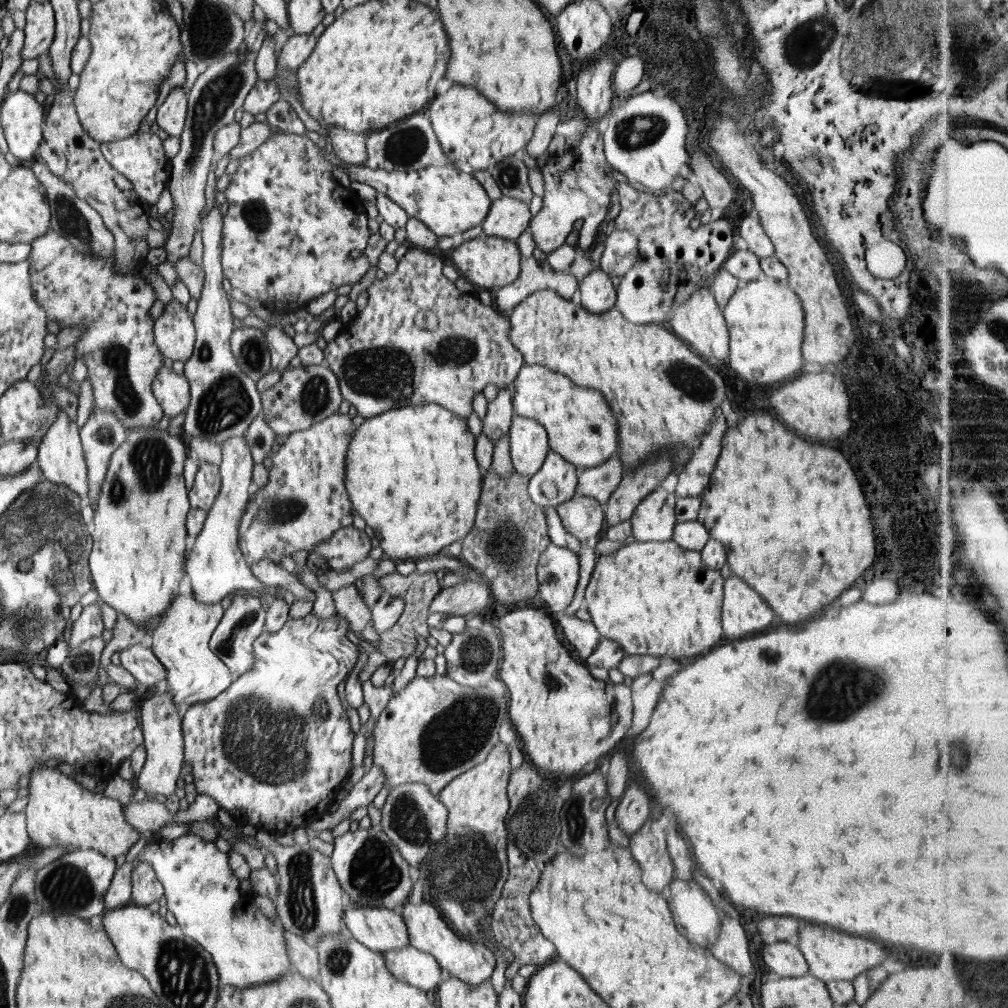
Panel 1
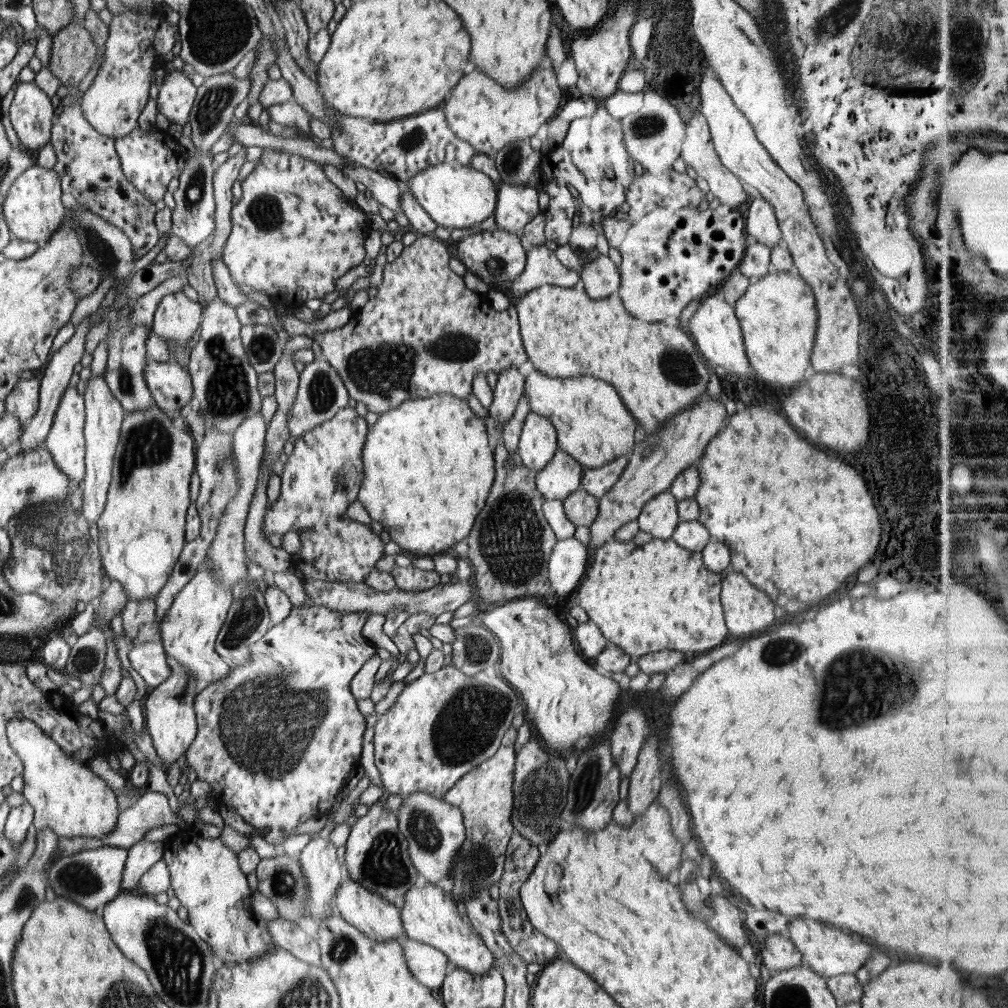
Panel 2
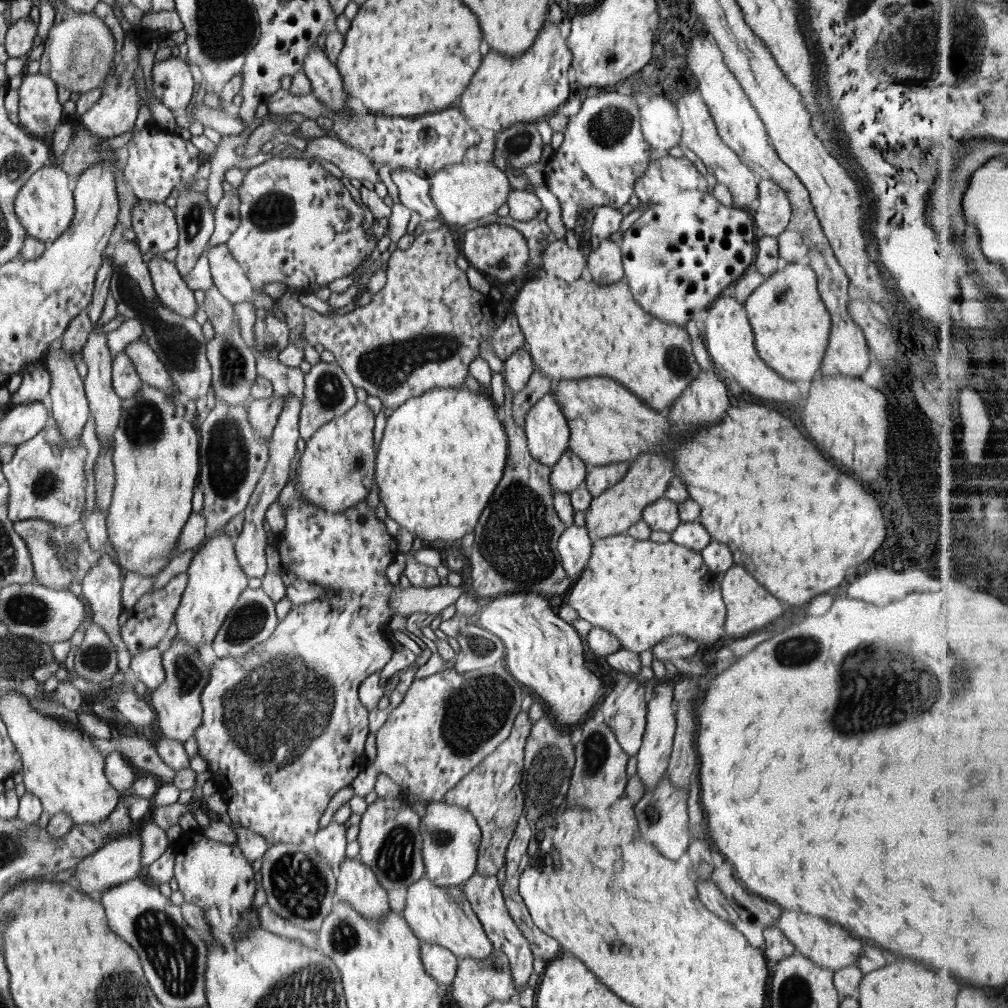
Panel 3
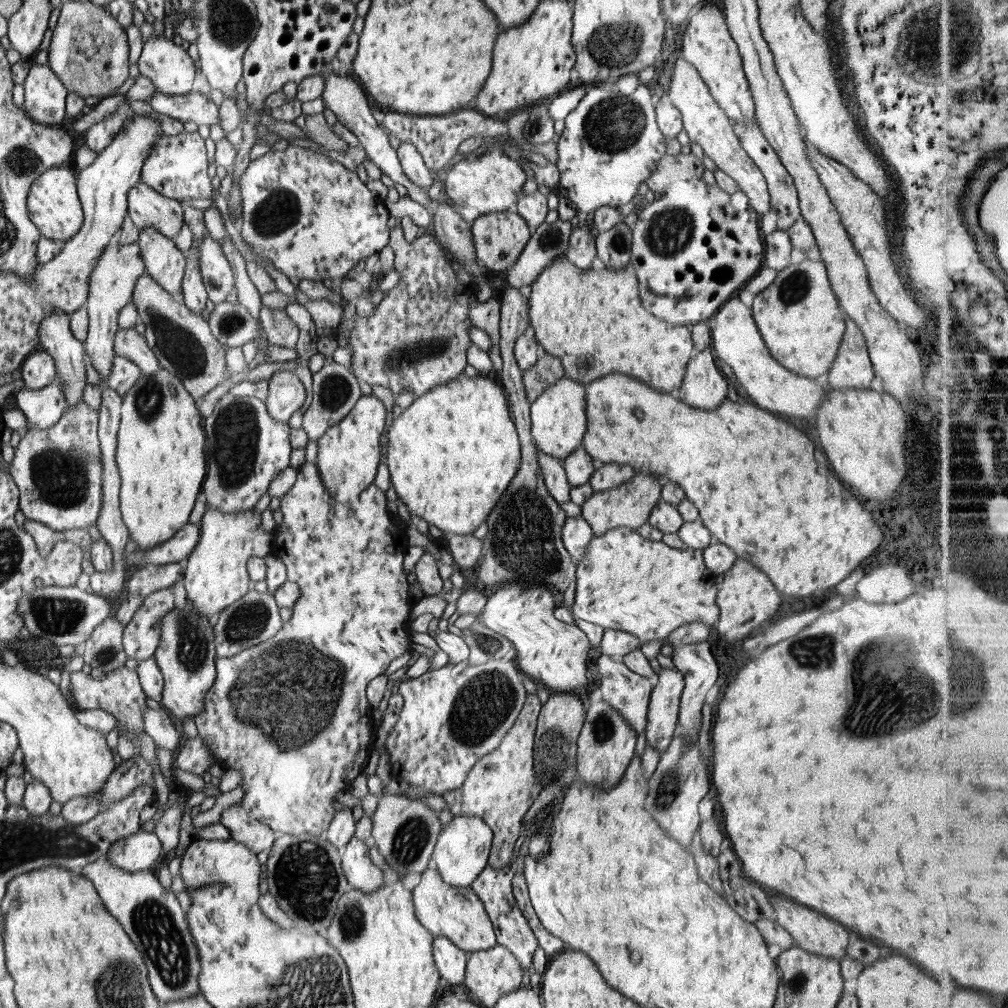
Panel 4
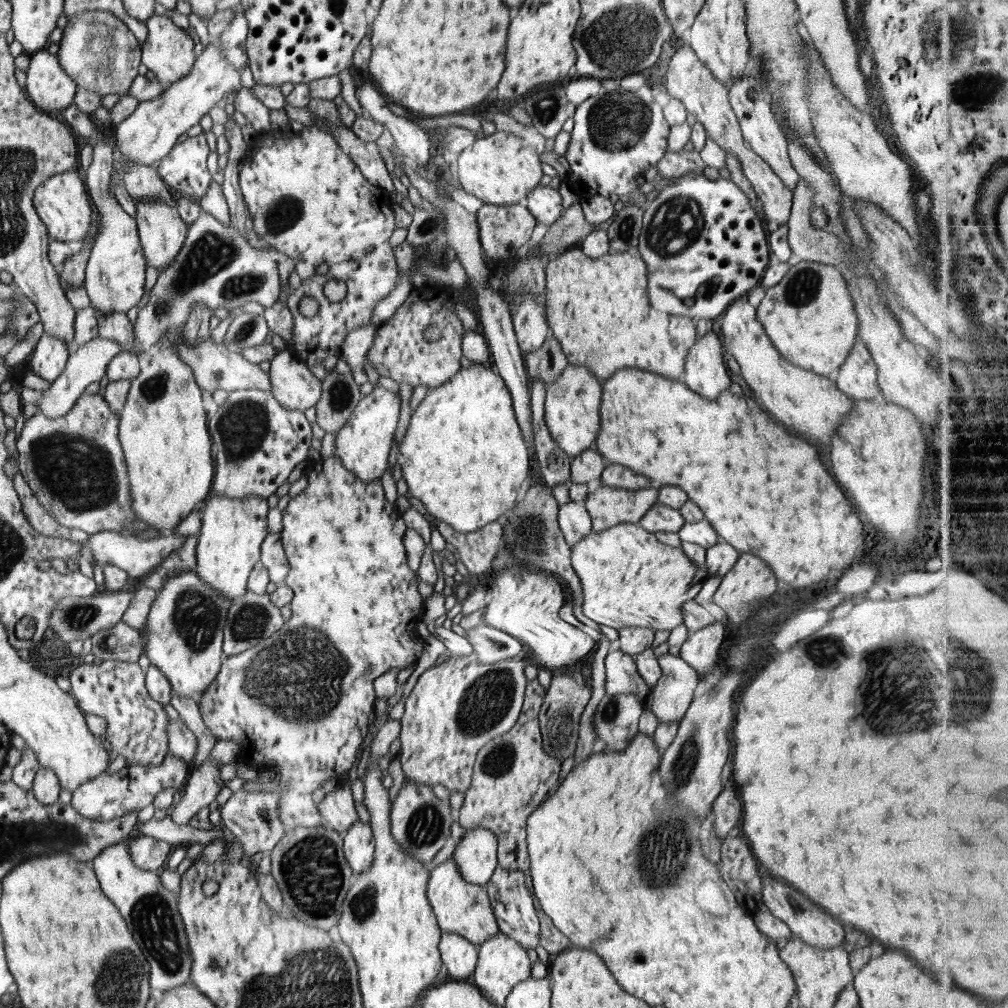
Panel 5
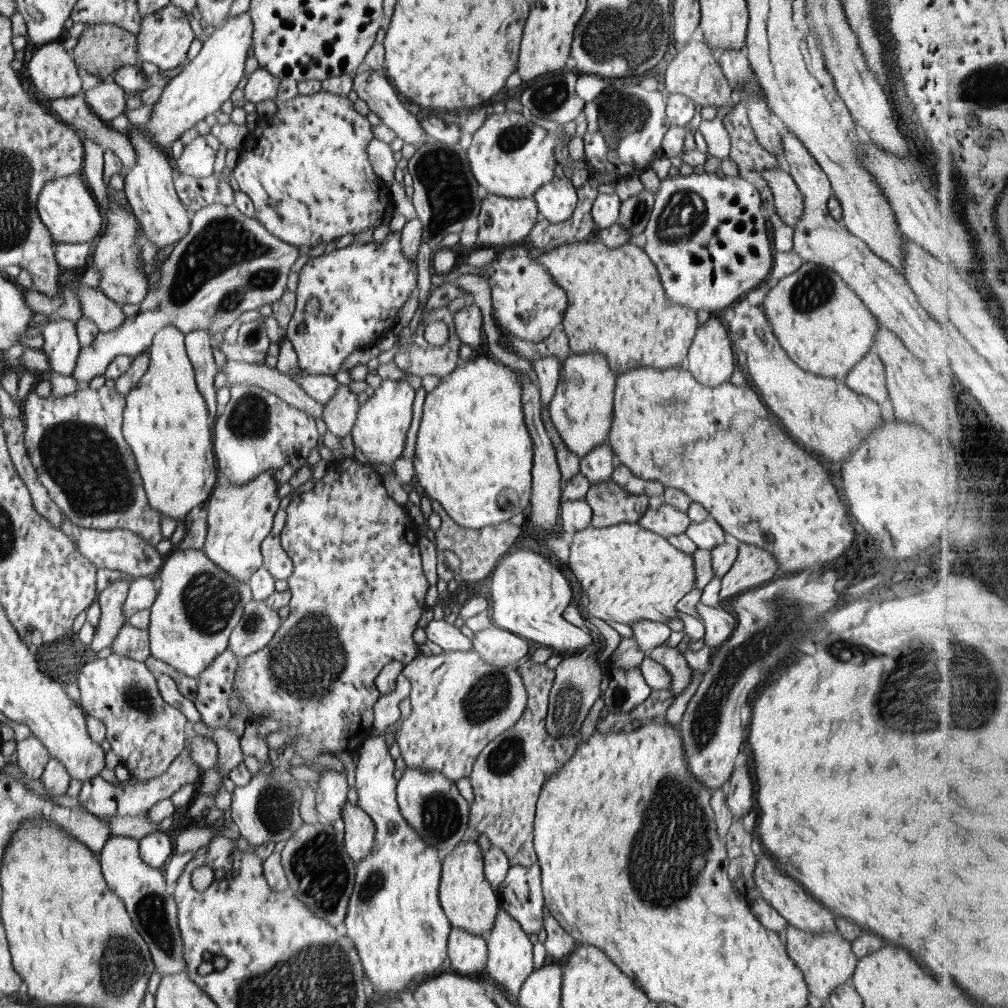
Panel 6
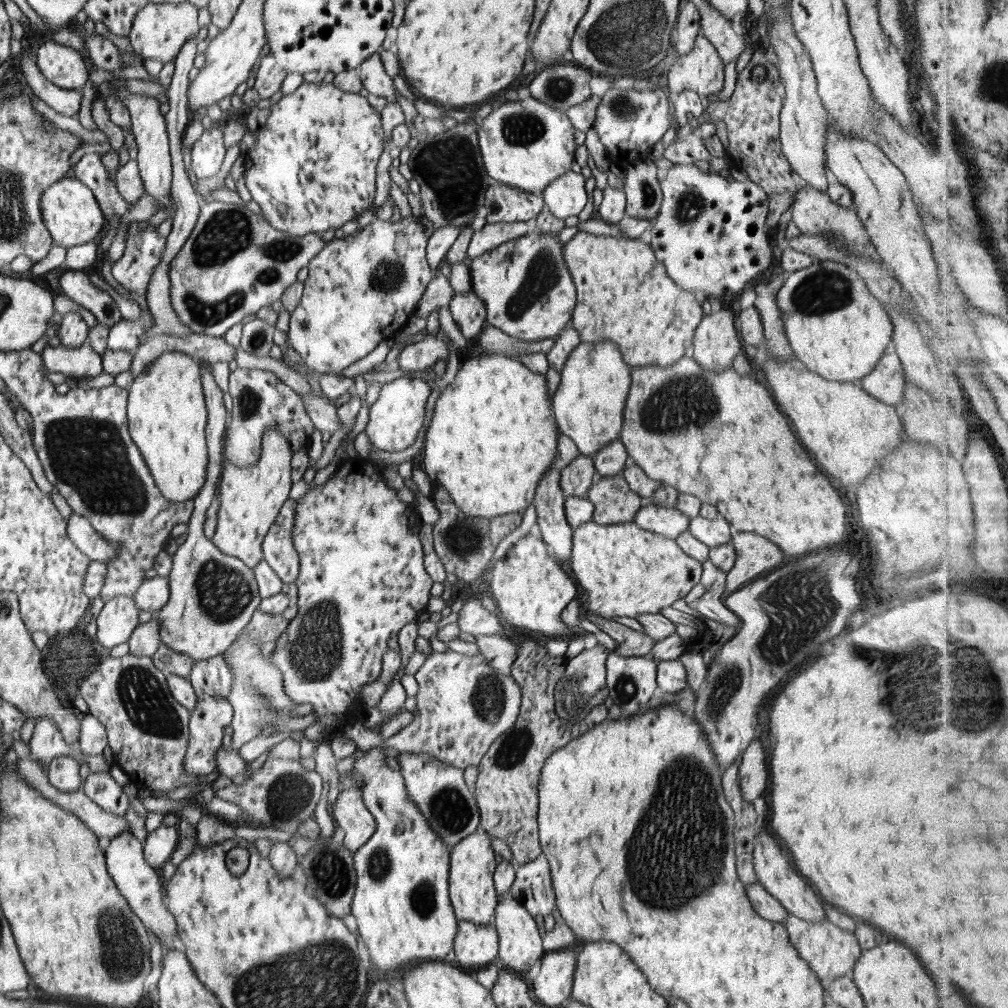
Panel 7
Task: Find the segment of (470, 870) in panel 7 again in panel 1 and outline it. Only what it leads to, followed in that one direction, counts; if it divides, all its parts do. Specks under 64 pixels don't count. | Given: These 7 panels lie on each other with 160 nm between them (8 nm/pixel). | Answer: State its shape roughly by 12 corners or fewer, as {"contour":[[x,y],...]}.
{"contour":[[427,898],[403,906],[409,943],[474,986],[497,963],[482,942],[460,938]]}

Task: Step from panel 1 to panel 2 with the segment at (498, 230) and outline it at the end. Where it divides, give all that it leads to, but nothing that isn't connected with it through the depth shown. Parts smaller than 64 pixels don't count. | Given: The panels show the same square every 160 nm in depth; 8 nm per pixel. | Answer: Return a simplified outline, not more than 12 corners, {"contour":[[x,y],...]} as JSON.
{"contour":[[499,184],[498,229],[522,230],[538,213],[541,188]]}

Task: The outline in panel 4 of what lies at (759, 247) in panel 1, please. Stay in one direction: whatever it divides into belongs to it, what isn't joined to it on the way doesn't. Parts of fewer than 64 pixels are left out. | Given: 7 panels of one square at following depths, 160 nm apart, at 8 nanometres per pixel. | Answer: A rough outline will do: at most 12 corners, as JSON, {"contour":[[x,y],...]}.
{"contour":[[757,121],[741,146],[766,177],[776,228],[788,230],[801,210],[797,188]]}

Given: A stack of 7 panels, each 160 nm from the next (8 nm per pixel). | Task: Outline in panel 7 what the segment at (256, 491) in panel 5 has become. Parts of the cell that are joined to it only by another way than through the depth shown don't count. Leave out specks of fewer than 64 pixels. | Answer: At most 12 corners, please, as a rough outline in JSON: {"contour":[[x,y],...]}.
{"contour":[[271,371],[229,374],[232,422],[224,462],[253,465],[263,434],[293,453],[314,425],[301,396]]}

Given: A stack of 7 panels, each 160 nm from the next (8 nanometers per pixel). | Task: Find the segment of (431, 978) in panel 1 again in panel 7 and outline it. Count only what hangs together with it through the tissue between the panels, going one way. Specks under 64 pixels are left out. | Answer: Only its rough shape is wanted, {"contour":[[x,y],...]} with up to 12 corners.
{"contour":[[461,921],[454,964],[494,963],[499,936],[494,922]]}

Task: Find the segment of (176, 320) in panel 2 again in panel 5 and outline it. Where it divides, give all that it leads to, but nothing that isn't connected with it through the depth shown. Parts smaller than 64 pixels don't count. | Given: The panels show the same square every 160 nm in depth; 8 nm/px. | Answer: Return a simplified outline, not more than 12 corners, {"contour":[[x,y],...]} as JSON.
{"contour":[[138,201],[135,219],[148,266],[162,272],[187,237],[178,209]]}

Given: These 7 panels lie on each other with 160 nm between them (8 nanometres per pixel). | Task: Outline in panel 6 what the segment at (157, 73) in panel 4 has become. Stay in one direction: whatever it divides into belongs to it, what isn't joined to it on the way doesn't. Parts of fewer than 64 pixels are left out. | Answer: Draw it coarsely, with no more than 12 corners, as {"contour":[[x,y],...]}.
{"contour":[[170,3],[141,18],[138,56],[160,72],[186,64],[196,39]]}

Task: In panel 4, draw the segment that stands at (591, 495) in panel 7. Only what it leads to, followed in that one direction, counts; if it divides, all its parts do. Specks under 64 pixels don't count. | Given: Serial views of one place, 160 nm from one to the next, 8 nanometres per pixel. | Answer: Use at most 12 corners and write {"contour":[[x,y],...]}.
{"contour":[[635,473],[594,492],[581,516],[596,537],[648,524],[664,480]]}

